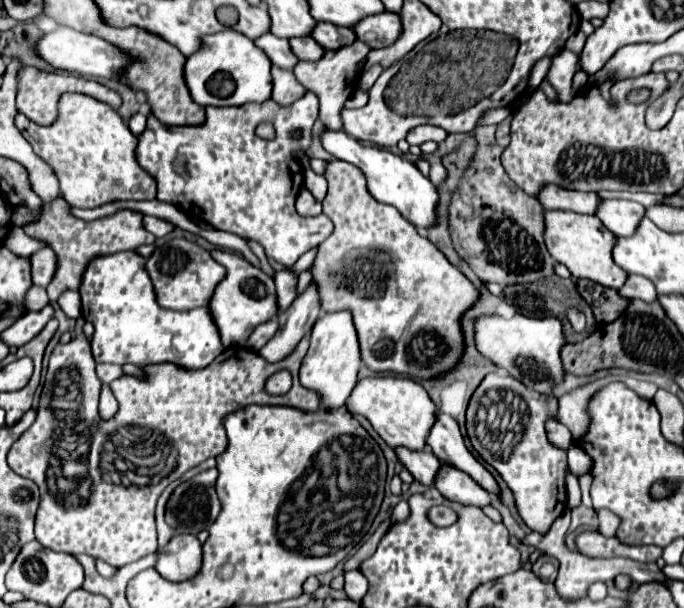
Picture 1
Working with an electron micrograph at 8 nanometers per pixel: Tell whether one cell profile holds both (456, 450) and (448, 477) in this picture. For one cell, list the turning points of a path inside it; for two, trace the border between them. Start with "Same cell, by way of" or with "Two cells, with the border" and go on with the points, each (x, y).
Two cells, with the border (442, 464), (450, 464), (452, 467), (466, 472), (480, 487), (483, 487), (491, 494)

